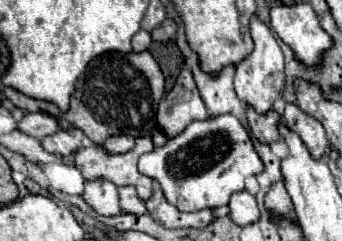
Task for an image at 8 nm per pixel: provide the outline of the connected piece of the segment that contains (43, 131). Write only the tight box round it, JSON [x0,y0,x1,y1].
[18,113,58,139]

